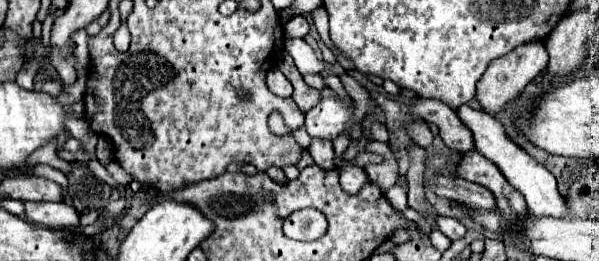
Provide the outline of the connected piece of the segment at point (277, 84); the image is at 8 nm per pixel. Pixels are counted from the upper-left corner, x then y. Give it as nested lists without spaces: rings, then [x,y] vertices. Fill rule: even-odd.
[[[274,68],[274,70],[268,72],[266,86],[268,86],[268,90],[270,90],[272,94],[276,94],[276,96],[280,96],[280,98],[288,98],[288,96],[292,94],[292,84],[288,82],[288,78],[286,78],[278,68]]]

